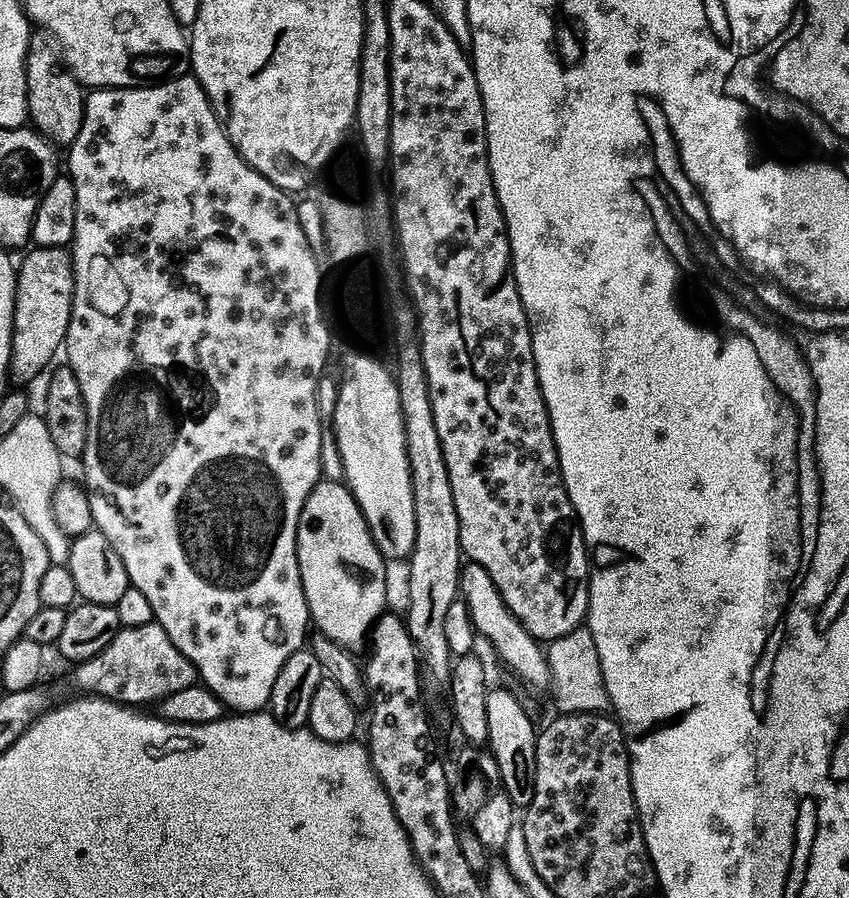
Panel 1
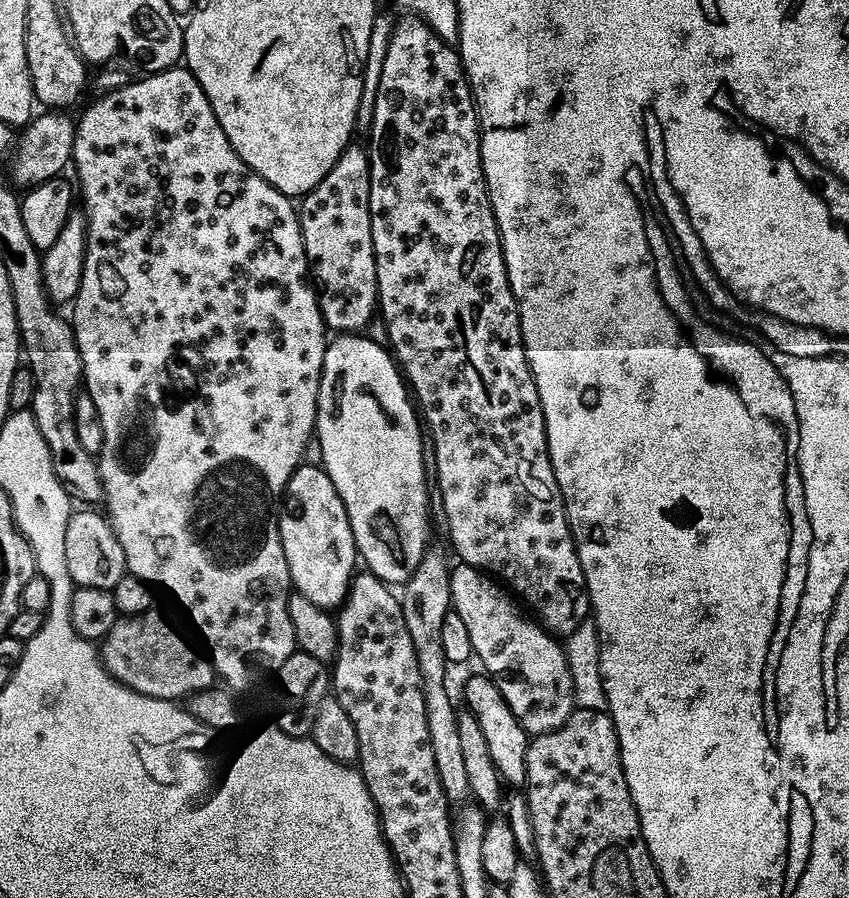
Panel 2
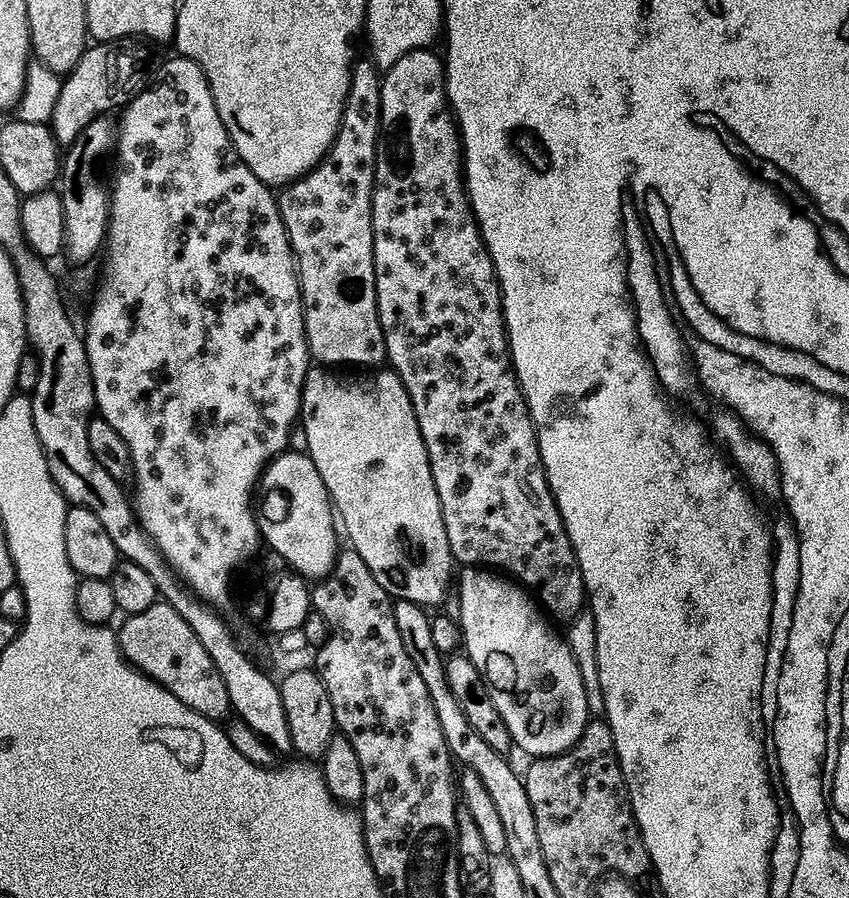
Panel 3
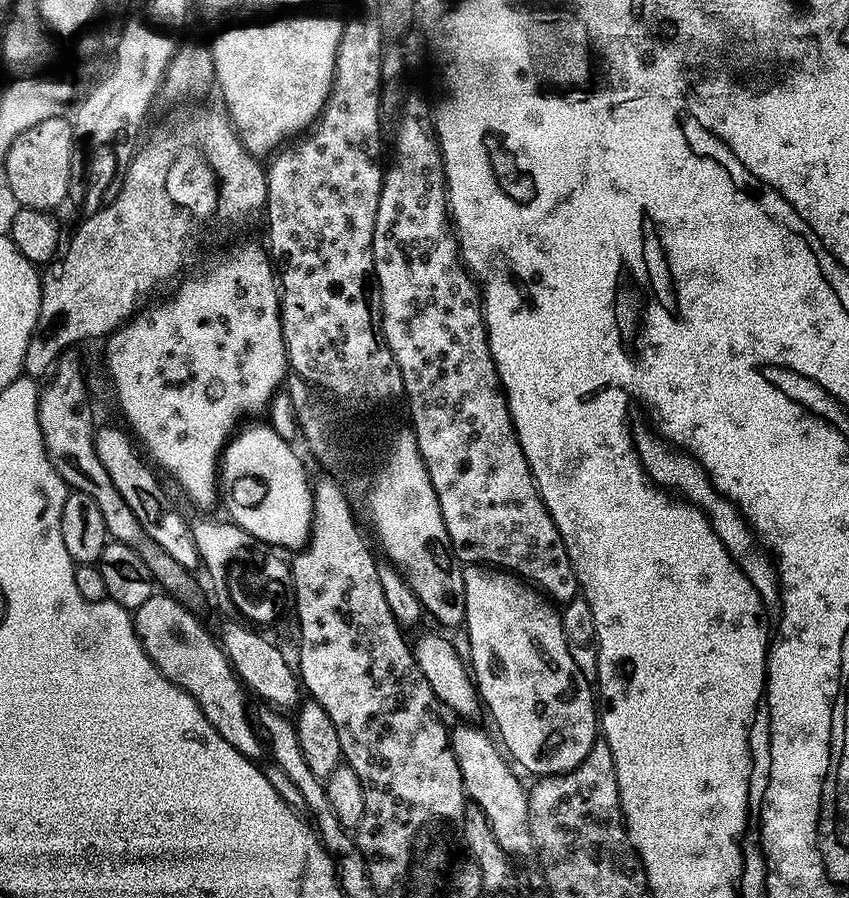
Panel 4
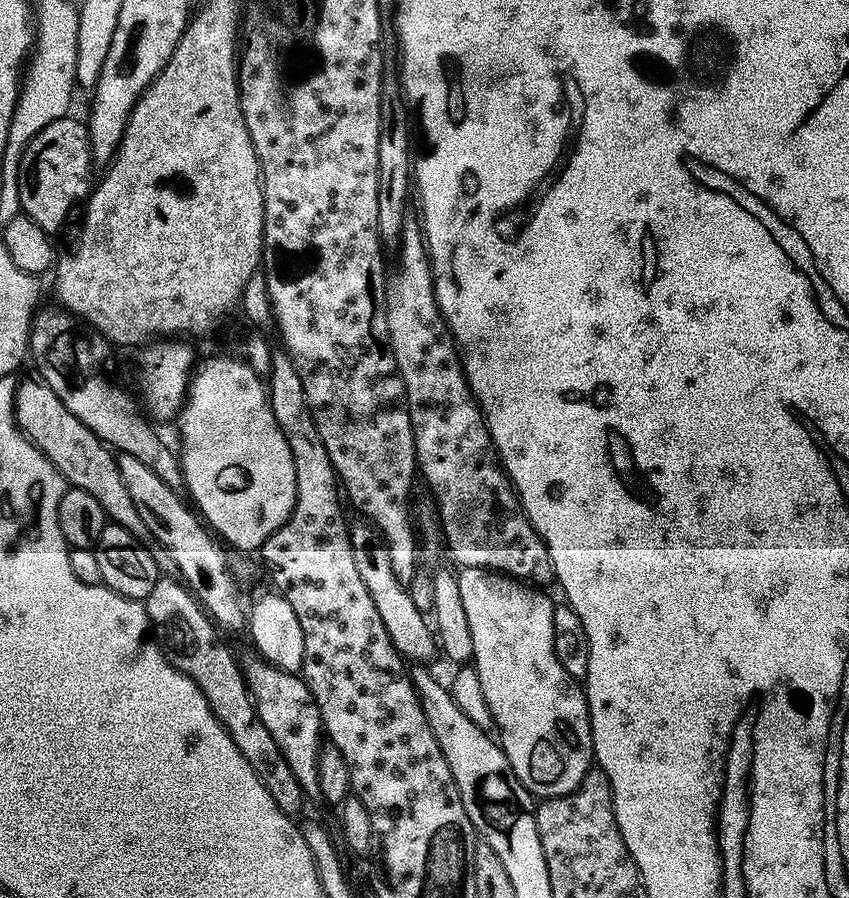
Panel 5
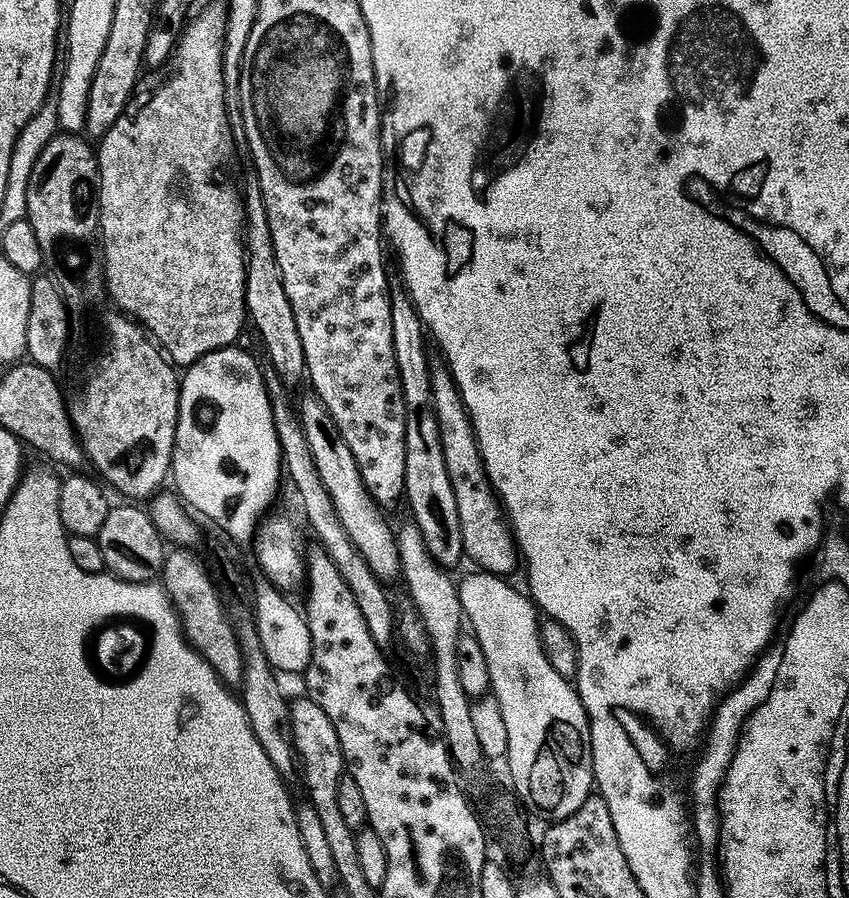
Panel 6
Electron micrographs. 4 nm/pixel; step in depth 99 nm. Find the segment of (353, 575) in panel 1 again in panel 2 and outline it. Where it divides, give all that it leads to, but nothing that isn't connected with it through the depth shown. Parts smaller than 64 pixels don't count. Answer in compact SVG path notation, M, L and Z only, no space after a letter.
M301 463L290 478L280 510L282 550L290 570L293 589L309 599L314 606L339 609L348 595L348 587L358 568L358 553L346 506L334 490L323 467Z

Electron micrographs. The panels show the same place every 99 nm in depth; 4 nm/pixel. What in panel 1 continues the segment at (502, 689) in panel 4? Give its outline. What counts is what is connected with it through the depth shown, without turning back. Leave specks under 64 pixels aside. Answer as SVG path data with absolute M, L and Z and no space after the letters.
M468 562L461 567L458 596L469 610L475 631L481 637L484 635L492 643L492 648L500 655L501 662L526 687L547 689L550 684L548 658L541 641L532 637L522 626L522 622L518 622L518 618L514 618L514 614L506 606L506 602L502 602L490 574L486 574L486 570L482 566Z

